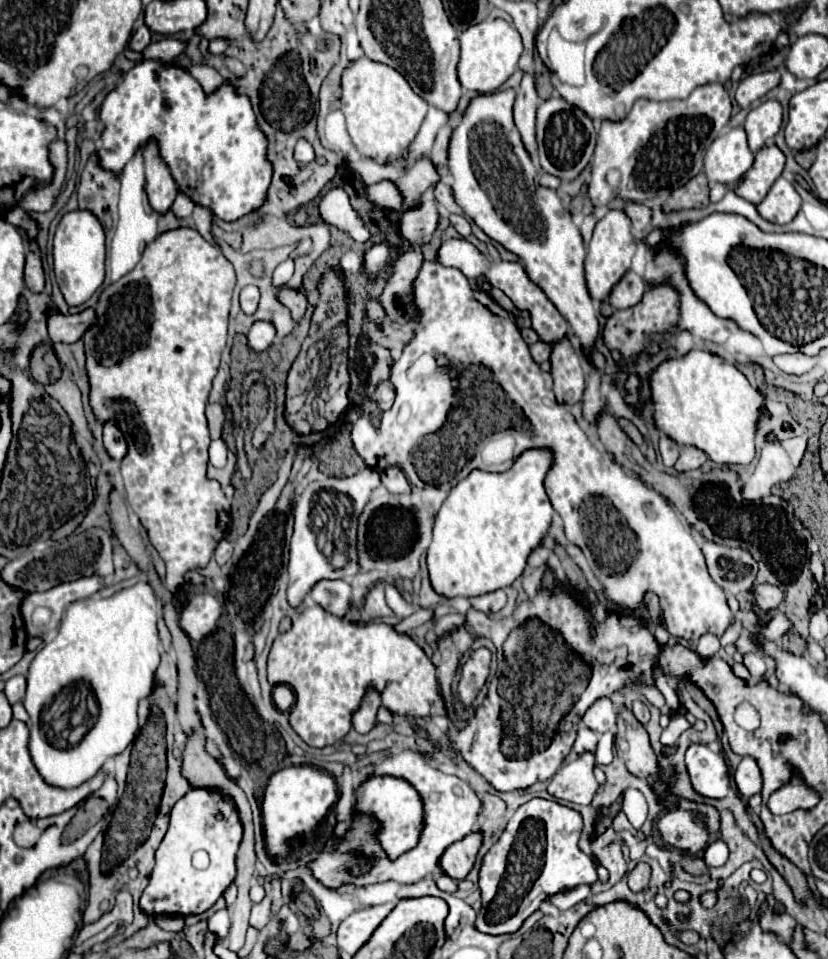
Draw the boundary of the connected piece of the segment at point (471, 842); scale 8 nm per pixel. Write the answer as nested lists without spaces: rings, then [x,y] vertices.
[[[471,832],[469,836],[465,836],[463,840],[451,844],[445,854],[441,856],[441,868],[445,874],[449,874],[455,880],[463,880],[467,878],[467,874],[471,872],[477,852],[481,848],[483,842],[483,834],[481,832]]]

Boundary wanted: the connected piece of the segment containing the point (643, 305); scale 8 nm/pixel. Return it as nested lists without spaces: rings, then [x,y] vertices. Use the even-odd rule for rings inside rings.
[[[651,284],[647,286],[647,292],[643,294],[643,300],[635,304],[635,308],[627,310],[615,310],[605,326],[603,326],[603,344],[609,350],[619,350],[623,358],[631,358],[645,350],[645,338],[653,332],[671,332],[675,328],[675,320],[679,320],[679,296],[675,296],[675,288],[667,288],[667,284]]]

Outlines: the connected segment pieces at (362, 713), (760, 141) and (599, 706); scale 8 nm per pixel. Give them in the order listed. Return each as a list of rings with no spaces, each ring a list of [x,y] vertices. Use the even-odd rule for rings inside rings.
[[[369,688],[367,696],[363,696],[363,704],[355,710],[353,728],[361,734],[367,734],[375,726],[375,714],[379,706],[381,706],[379,692],[375,692],[375,688]]]
[[[765,100],[763,104],[751,108],[743,128],[747,132],[749,148],[753,154],[767,142],[771,142],[771,138],[779,132],[781,122],[783,122],[783,108],[777,100]]]
[[[609,698],[597,700],[591,704],[591,708],[583,714],[585,726],[589,726],[593,732],[609,732],[615,728],[615,710]]]

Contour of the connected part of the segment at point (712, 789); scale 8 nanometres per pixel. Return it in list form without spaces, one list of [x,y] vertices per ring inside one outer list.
[[[693,742],[685,752],[685,764],[693,788],[707,798],[725,798],[729,792],[729,770],[721,754],[711,752],[705,744]]]

